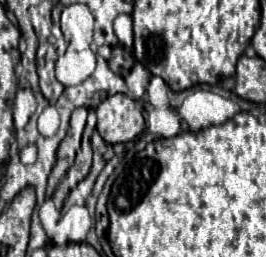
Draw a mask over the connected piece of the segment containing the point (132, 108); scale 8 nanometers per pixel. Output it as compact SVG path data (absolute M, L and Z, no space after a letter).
M114 94L96 108L98 134L108 142L128 142L146 130L142 109L126 94Z

